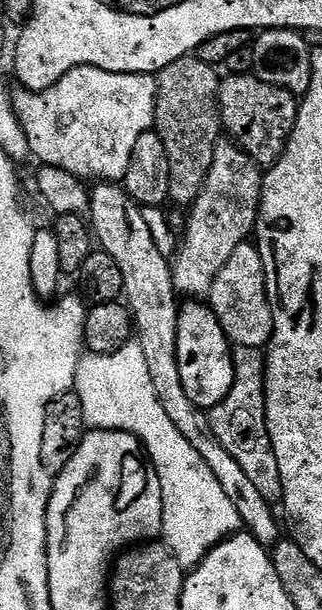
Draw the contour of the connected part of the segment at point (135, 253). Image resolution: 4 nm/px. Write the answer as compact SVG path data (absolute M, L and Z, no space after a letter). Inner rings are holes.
M98 182L89 189L89 209L88 223L92 229L92 236L95 241L100 243L101 251L107 252L115 260L119 267L120 274L123 276L122 296L124 303L130 310L130 319L134 321L133 335L136 342L144 352L145 364L148 366L148 374L152 377L152 390L156 390L156 398L160 406L164 406L164 414L168 414L172 426L184 434L184 438L204 458L208 470L216 474L216 482L220 482L220 487L224 494L228 494L228 499L232 501L232 506L236 506L236 514L240 514L242 527L250 535L255 536L263 546L273 546L278 543L280 533L278 533L278 520L274 517L275 509L257 492L256 486L246 475L244 469L232 459L232 454L220 446L216 434L212 434L210 417L203 409L198 408L184 394L184 386L180 382L180 366L176 362L176 330L178 329L178 310L180 307L180 298L174 290L172 274L170 273L171 261L167 253L160 246L156 246L156 238L152 238L152 230L148 230L148 222L144 222L142 208L130 195L126 193L125 187L119 186L114 182Z

